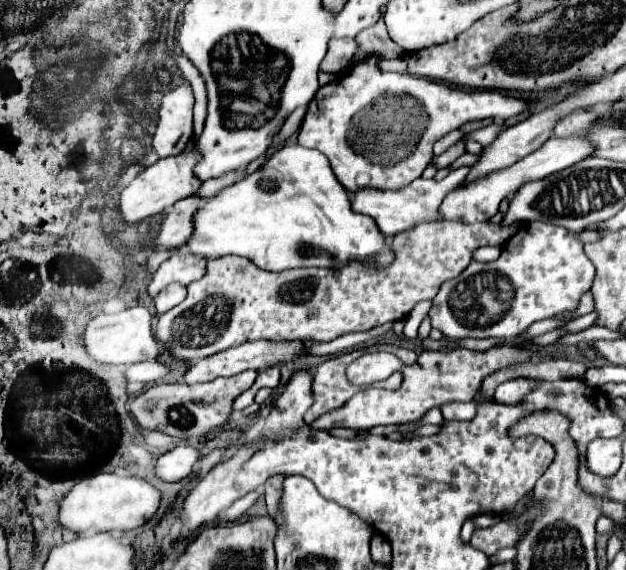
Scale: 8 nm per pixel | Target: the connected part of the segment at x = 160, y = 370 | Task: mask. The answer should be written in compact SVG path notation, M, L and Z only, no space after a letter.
M146 361L146 363L138 363L138 365L130 365L126 369L126 381L142 381L142 383L150 383L150 381L158 381L168 373L168 367L158 363L158 361Z

